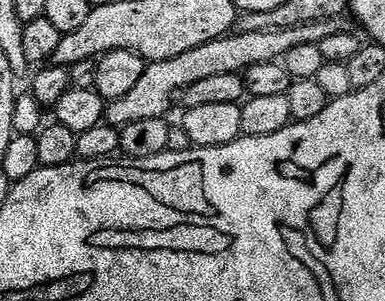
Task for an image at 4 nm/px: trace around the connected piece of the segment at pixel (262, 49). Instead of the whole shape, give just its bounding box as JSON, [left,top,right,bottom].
[106,19,336,129]

